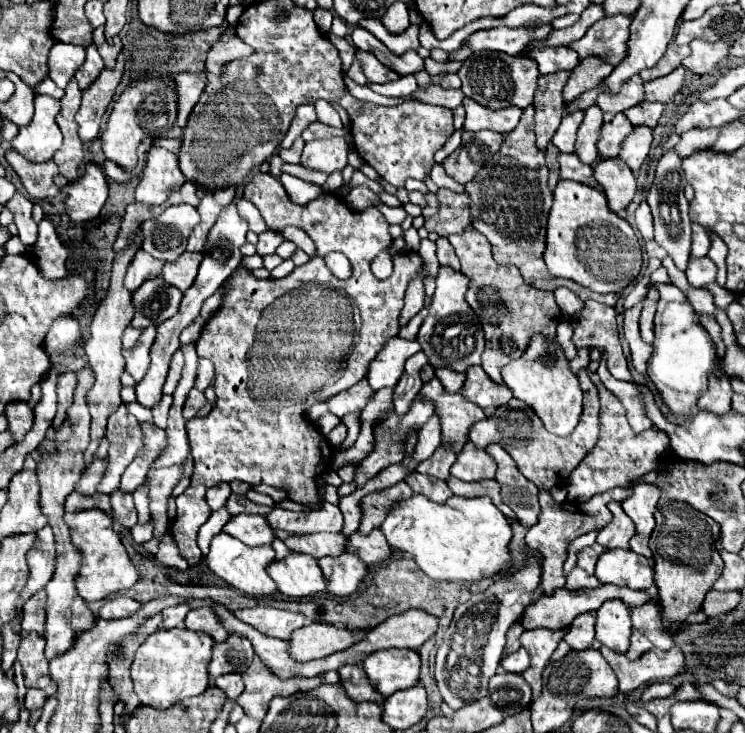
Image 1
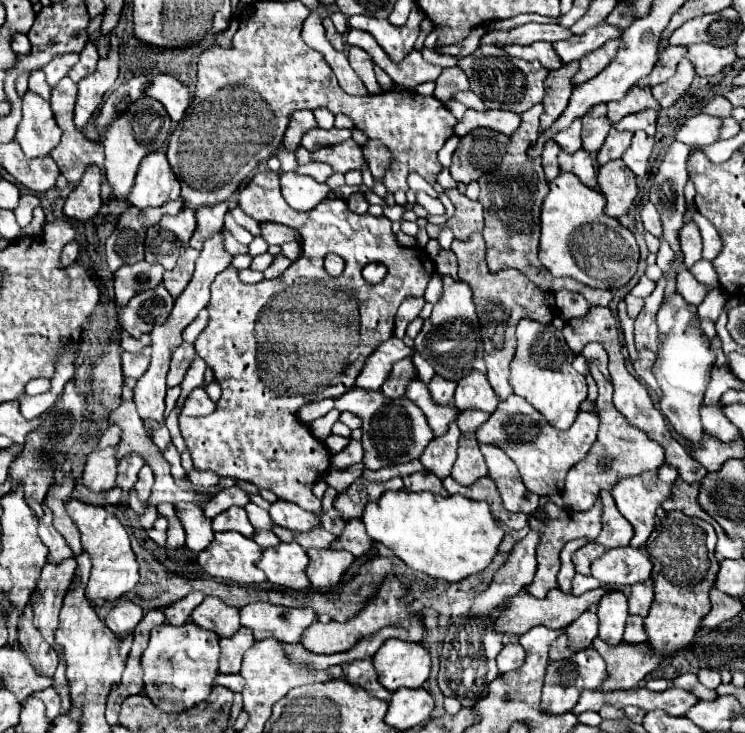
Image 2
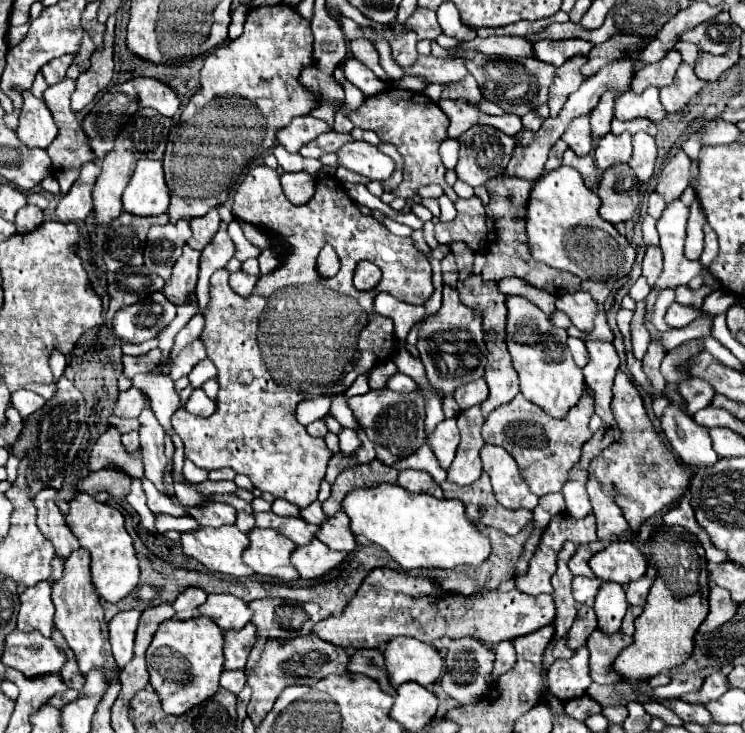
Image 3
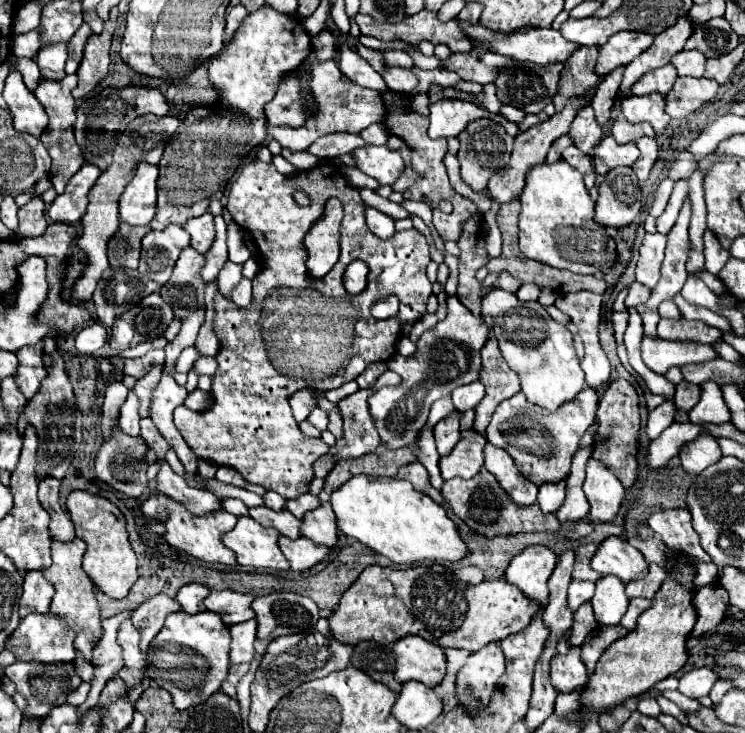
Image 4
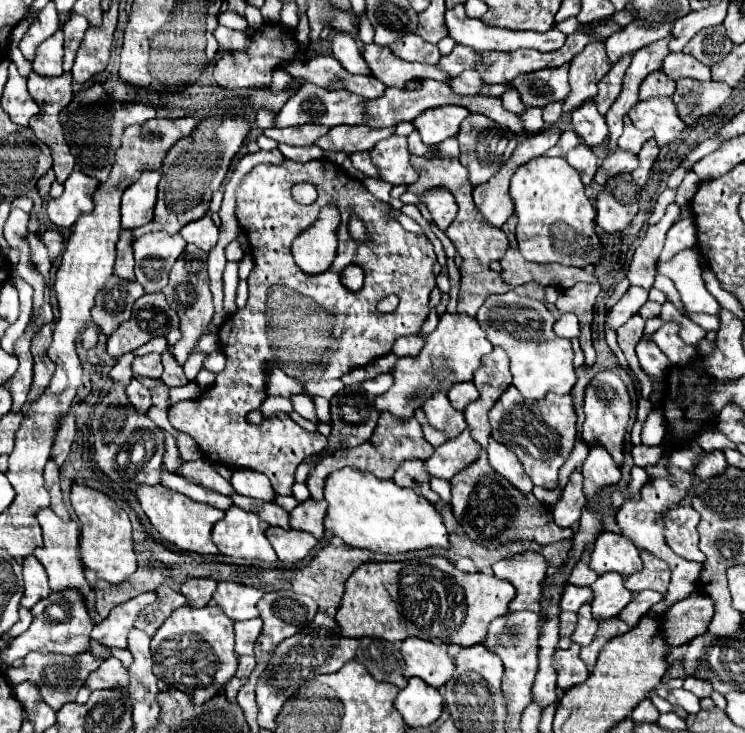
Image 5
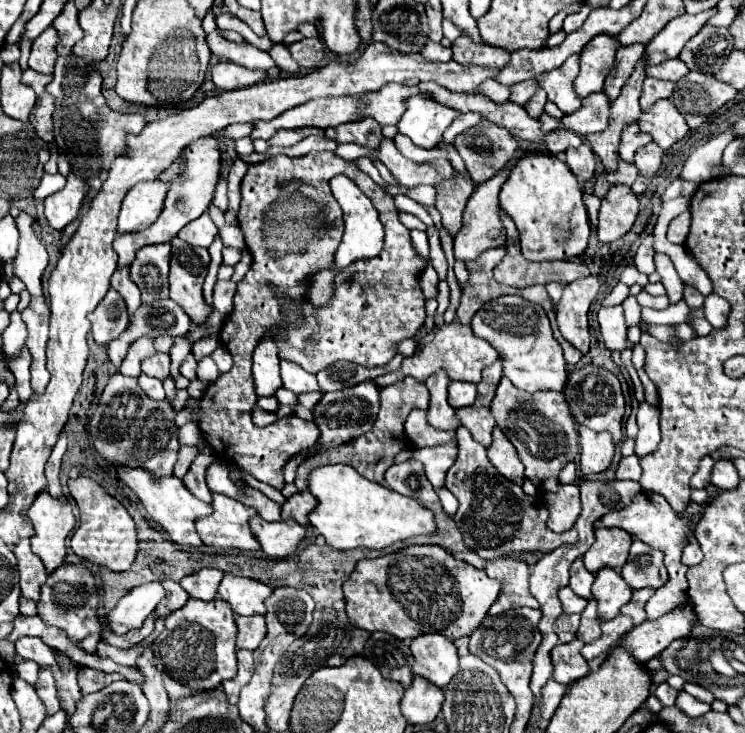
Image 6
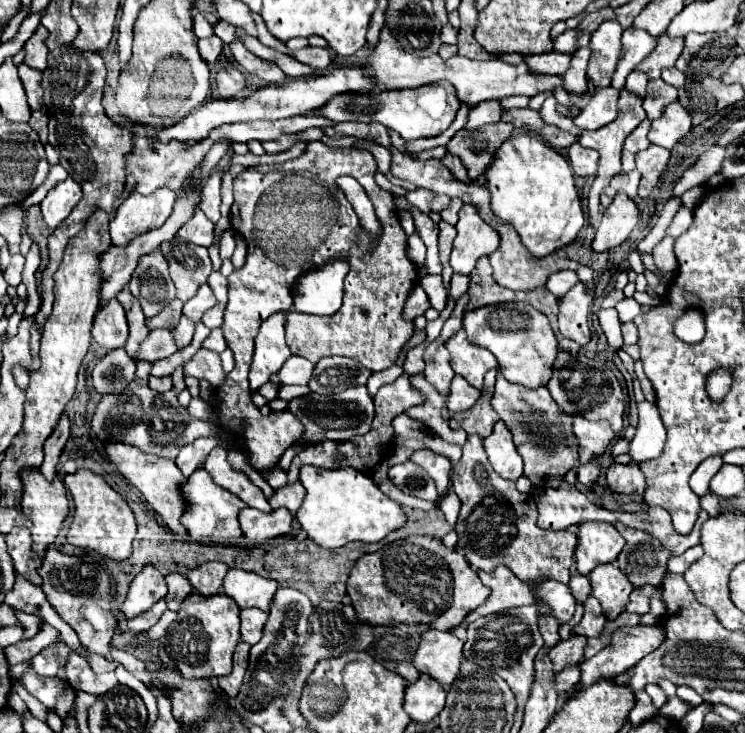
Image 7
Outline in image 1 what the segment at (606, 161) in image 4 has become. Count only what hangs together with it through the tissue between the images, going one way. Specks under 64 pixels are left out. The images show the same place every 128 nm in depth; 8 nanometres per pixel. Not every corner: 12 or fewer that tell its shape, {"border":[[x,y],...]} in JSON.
{"border":[[624,114],[600,130],[598,152],[616,158],[620,144],[632,132]]}

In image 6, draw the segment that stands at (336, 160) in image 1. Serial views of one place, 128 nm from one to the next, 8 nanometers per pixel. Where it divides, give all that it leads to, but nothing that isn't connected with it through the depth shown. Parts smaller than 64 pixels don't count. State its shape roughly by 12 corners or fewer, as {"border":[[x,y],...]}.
{"border":[[382,138],[378,160],[398,184],[440,184],[438,162],[412,162]]}

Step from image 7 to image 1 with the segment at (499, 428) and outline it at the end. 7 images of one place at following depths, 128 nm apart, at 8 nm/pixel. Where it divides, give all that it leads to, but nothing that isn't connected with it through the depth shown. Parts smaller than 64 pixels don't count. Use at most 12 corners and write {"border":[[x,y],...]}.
{"border":[[488,446],[496,460],[502,502],[524,526],[538,520],[538,488],[526,480],[502,446]]}

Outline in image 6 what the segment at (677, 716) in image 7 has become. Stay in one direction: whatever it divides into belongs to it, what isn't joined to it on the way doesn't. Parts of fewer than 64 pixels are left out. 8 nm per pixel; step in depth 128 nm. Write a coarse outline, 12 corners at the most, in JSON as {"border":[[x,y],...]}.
{"border":[[683,690],[675,705],[688,716],[702,716],[710,704],[690,696]]}

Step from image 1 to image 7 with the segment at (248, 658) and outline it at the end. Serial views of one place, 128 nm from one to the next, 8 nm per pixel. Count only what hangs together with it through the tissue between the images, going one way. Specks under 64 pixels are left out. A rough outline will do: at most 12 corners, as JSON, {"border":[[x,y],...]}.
{"border":[[256,608],[242,610],[242,642],[260,642],[268,614]]}

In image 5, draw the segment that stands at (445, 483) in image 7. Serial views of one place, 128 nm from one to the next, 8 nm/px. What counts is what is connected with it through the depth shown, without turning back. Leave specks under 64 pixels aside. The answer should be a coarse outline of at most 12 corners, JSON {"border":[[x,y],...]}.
{"border":[[466,428],[424,462],[430,476],[450,480],[476,462],[482,446]]}

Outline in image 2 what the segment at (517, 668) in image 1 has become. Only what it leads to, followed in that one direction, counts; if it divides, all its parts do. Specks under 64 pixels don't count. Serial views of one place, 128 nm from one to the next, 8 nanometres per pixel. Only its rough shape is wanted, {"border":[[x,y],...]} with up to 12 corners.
{"border":[[506,644],[498,654],[500,672],[524,664],[526,652],[520,644]]}

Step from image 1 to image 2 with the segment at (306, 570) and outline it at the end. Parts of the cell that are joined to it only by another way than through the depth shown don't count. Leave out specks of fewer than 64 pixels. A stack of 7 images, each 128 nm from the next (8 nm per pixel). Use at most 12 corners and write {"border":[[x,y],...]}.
{"border":[[296,542],[264,550],[260,570],[282,590],[302,592],[306,550]]}

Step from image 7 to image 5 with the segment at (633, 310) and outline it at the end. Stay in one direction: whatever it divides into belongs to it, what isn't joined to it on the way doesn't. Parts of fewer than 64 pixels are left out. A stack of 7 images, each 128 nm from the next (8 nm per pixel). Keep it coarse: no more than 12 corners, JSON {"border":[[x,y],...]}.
{"border":[[634,314],[618,328],[618,344],[642,396],[652,392],[650,376],[640,368],[634,346],[642,338],[644,318]]}

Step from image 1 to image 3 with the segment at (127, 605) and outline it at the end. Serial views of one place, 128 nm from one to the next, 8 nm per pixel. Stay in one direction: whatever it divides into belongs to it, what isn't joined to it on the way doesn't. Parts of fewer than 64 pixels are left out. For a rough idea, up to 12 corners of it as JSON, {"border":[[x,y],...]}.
{"border":[[140,610],[118,612],[108,624],[120,668],[132,660]]}

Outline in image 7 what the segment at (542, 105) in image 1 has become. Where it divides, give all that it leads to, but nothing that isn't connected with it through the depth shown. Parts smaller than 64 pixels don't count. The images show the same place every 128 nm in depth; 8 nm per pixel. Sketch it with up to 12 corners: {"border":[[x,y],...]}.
{"border":[[600,24],[586,80],[606,88],[620,60],[622,28]]}

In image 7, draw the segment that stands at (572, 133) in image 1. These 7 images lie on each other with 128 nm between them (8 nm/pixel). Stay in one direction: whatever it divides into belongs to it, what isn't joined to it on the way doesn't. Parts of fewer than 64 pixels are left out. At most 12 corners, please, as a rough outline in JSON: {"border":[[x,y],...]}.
{"border":[[596,88],[574,118],[578,128],[598,130],[616,118],[620,90]]}

